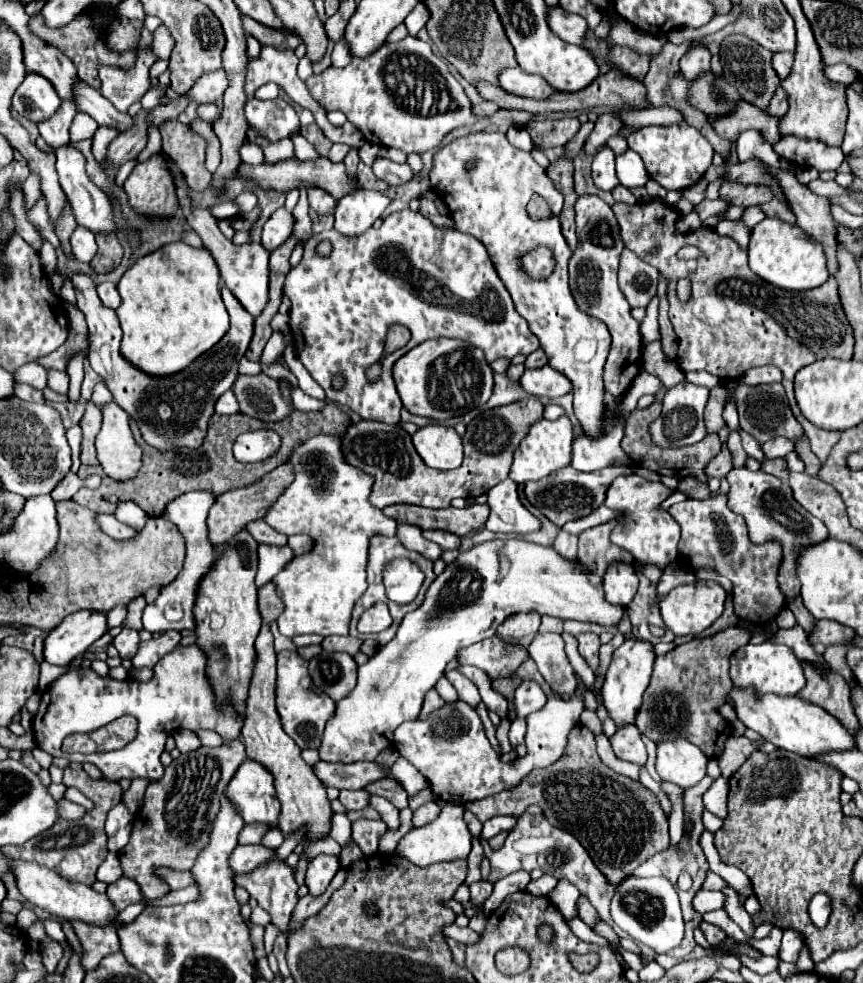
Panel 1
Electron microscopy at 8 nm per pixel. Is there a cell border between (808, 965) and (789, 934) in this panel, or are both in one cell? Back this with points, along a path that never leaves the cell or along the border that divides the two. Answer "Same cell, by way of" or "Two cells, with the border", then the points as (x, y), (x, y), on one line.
Two cells, with the border (795, 963), (797, 961), (798, 953), (800, 952), (800, 949), (802, 948), (804, 941)

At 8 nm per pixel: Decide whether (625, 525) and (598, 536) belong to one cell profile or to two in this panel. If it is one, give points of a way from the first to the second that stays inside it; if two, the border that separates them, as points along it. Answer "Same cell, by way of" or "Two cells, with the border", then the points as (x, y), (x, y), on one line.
Two cells, with the border (614, 520), (616, 526), (611, 532), (611, 542), (631, 553), (632, 557), (634, 557), (634, 563)

